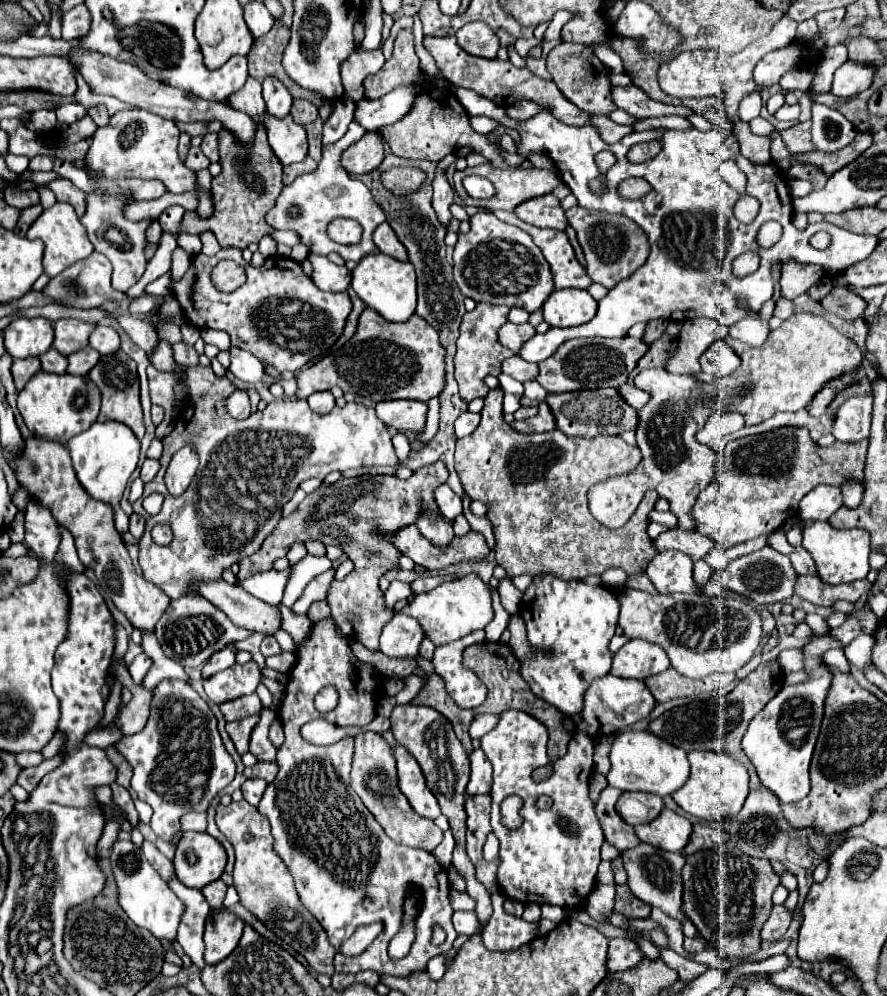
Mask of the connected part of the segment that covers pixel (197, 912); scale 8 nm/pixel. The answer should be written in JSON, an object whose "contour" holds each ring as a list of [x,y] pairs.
{"contour":[[[172,874],[172,880],[168,884],[176,892],[176,896],[182,898],[184,904],[186,904],[186,914],[184,914],[184,918],[180,922],[176,940],[180,942],[184,952],[192,958],[192,962],[202,970],[206,966],[204,960],[202,960],[202,954],[204,954],[204,940],[202,940],[202,936],[204,936],[206,918],[210,914],[210,906],[204,900],[200,890],[192,890],[192,888],[184,886],[176,878],[176,874]]]}

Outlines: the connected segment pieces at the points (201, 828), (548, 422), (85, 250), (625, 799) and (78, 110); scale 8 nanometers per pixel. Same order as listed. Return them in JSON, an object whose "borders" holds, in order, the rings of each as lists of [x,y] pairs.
{"borders":[[[[188,812],[186,816],[182,816],[182,830],[188,832],[206,832],[206,814],[204,812]]],[[[540,402],[538,414],[534,418],[514,420],[512,426],[514,426],[514,430],[518,430],[522,434],[532,434],[532,432],[550,432],[550,430],[556,428],[556,422],[554,422],[554,416],[552,416],[548,404]]],[[[56,202],[52,208],[46,208],[38,216],[38,220],[30,226],[26,236],[30,240],[40,238],[46,244],[46,250],[44,250],[44,272],[48,276],[58,276],[62,270],[66,270],[68,266],[72,266],[78,260],[88,258],[94,252],[94,248],[92,248],[92,244],[90,244],[90,240],[86,236],[86,228],[80,224],[74,208],[70,204],[62,204],[62,202]]],[[[624,792],[616,802],[618,814],[626,818],[626,822],[632,826],[658,818],[662,808],[664,808],[662,798],[650,792]]],[[[71,103],[56,108],[57,121],[69,126],[73,122],[80,120],[87,114],[85,107],[81,107],[81,104]]]]}

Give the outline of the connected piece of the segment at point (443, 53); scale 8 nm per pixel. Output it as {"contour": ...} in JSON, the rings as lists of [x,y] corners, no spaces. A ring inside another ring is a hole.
{"contour":[[[424,36],[424,48],[434,56],[438,68],[442,70],[444,78],[454,84],[454,86],[462,86],[462,88],[470,88],[494,102],[498,102],[498,106],[512,106],[518,100],[530,100],[540,104],[542,108],[552,110],[552,114],[568,124],[568,126],[586,126],[586,124],[594,124],[602,136],[602,140],[606,144],[614,144],[620,138],[624,138],[626,134],[632,132],[630,126],[620,126],[616,122],[612,122],[608,116],[596,116],[596,114],[586,114],[582,112],[578,106],[574,106],[570,100],[566,100],[560,92],[556,84],[552,80],[544,80],[532,74],[530,70],[520,70],[516,66],[512,66],[512,62],[504,62],[504,60],[486,60],[486,58],[478,58],[478,56],[470,56],[466,54],[458,42],[456,36],[444,36],[444,38],[436,38],[436,36]]]}

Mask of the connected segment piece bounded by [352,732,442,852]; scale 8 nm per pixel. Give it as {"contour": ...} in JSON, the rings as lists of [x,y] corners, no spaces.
{"contour":[[[360,732],[356,736],[356,750],[354,750],[354,764],[352,764],[352,788],[362,798],[364,806],[374,814],[378,824],[384,832],[396,842],[410,848],[420,848],[432,852],[442,842],[442,830],[434,826],[430,818],[414,814],[406,796],[398,790],[398,774],[396,774],[396,760],[388,742],[376,732]]]}

